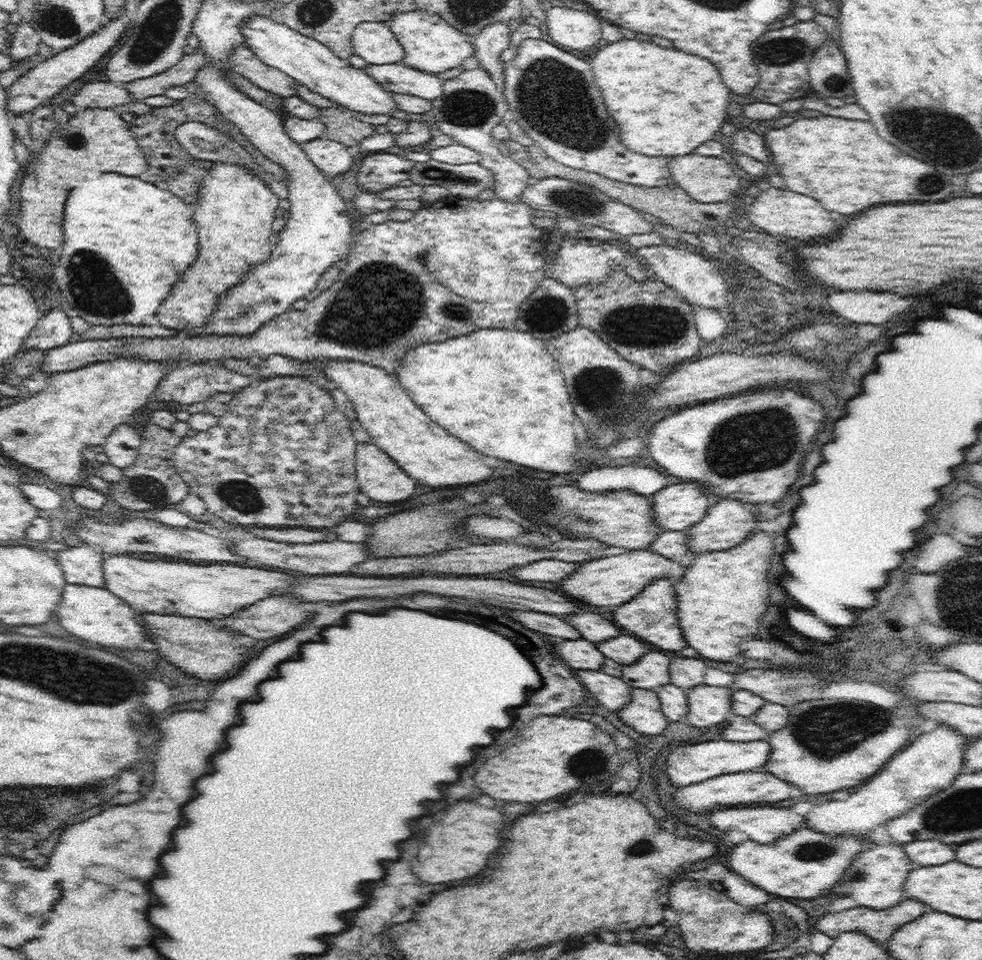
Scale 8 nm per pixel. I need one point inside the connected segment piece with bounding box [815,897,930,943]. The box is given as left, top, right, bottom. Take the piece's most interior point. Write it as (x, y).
(879, 925)

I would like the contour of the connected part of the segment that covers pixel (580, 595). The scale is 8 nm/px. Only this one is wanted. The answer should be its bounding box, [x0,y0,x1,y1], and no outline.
[557,548,685,606]

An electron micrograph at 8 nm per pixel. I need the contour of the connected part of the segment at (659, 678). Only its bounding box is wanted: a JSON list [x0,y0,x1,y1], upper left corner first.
[622,652,670,688]

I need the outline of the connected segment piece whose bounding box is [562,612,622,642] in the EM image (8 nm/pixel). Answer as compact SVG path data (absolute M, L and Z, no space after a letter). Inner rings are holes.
M590 612L562 616L562 620L572 624L582 634L582 638L588 642L602 642L602 640L616 638L622 634L614 624L610 624L610 620L604 620L602 616L590 614Z

